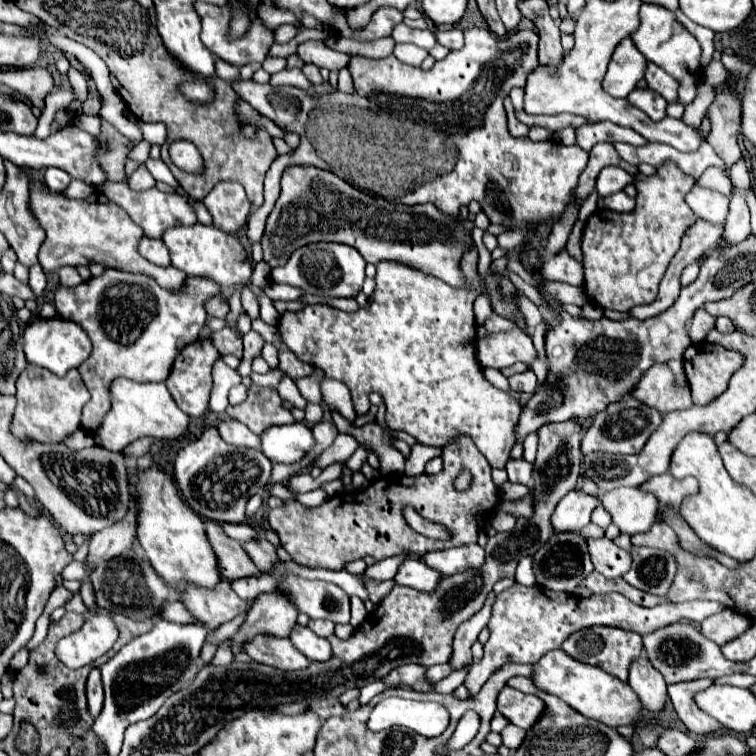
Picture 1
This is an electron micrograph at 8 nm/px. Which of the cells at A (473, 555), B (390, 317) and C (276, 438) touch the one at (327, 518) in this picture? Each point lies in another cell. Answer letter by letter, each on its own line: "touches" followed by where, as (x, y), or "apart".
A: touches (449, 548)
B: touches (474, 444)
C: apart

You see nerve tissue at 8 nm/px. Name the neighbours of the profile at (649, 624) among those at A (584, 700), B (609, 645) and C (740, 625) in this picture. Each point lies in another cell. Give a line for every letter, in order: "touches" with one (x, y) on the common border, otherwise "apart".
A: touches (546, 653)
B: touches (603, 625)
C: touches (711, 615)

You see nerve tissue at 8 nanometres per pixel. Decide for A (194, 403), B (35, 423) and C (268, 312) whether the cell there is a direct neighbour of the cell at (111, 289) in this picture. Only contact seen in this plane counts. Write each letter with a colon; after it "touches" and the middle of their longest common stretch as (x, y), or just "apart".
A: touches (176, 357)
B: touches (86, 387)
C: touches (207, 278)

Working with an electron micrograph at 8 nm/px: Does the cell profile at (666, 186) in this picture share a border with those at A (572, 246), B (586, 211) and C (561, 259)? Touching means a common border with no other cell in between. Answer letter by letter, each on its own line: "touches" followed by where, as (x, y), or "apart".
A: touches (581, 242)
B: touches (590, 215)
C: touches (584, 273)

